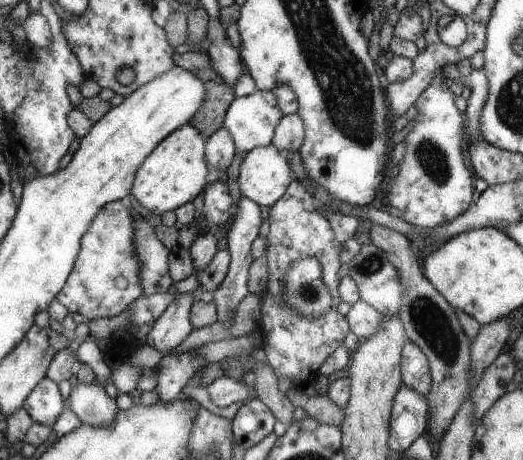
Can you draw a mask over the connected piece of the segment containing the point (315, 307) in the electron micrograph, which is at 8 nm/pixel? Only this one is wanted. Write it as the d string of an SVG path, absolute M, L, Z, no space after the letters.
M305 257L302 261L296 262L285 277L287 303L298 309L304 317L317 317L324 313L323 310L329 306L331 300L331 296L323 284L320 266L313 257Z

